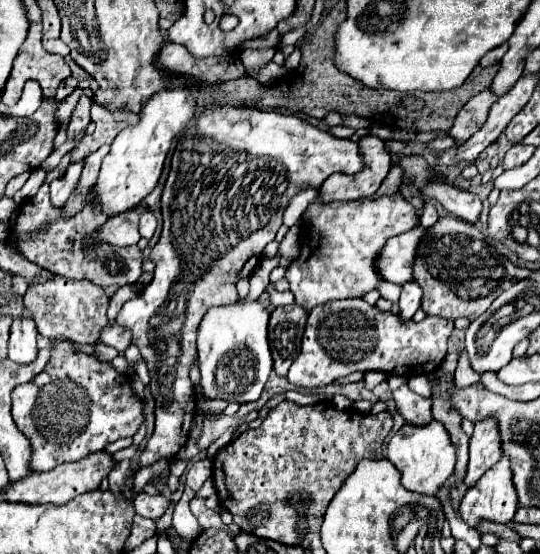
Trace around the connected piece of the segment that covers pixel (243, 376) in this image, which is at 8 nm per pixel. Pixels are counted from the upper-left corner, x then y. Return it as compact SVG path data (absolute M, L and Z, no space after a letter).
M237 302L229 306L213 306L199 326L197 350L203 394L225 402L253 402L261 396L263 386L273 368L267 340L269 310L259 302Z

